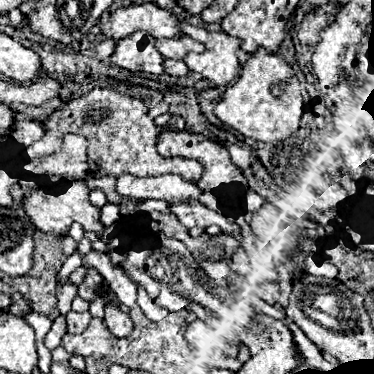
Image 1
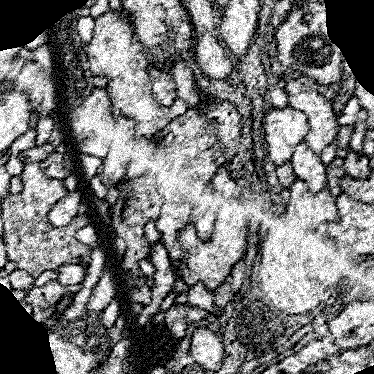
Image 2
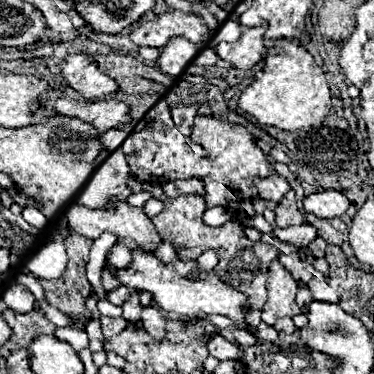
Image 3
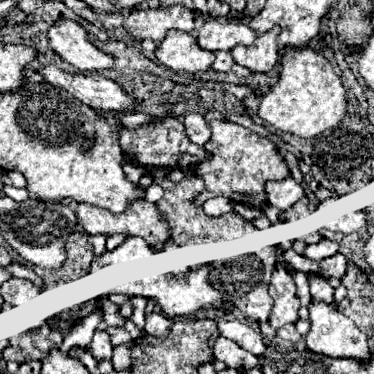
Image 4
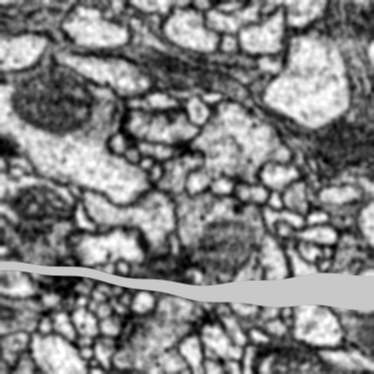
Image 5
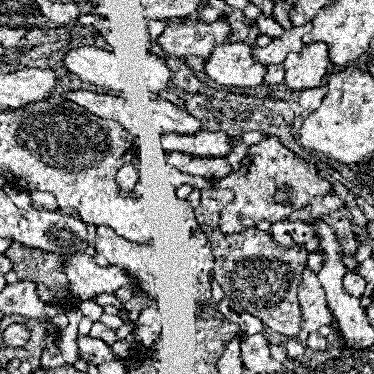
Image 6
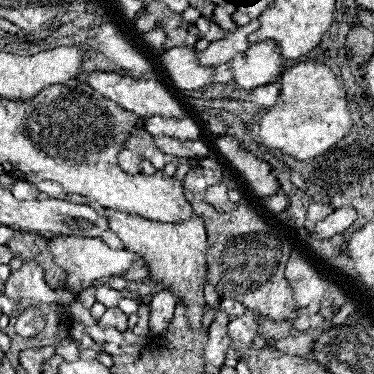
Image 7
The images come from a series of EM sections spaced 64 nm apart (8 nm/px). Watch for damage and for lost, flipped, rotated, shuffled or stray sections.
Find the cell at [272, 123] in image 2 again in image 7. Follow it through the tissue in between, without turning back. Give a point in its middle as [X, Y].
[179, 69]

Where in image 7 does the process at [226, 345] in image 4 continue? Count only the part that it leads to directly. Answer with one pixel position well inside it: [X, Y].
[243, 330]

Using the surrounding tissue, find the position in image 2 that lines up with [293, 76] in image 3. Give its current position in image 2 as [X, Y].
[315, 272]

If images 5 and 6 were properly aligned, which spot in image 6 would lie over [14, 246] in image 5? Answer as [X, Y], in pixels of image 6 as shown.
[28, 276]

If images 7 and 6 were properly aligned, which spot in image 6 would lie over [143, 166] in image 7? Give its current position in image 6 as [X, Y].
[135, 185]

